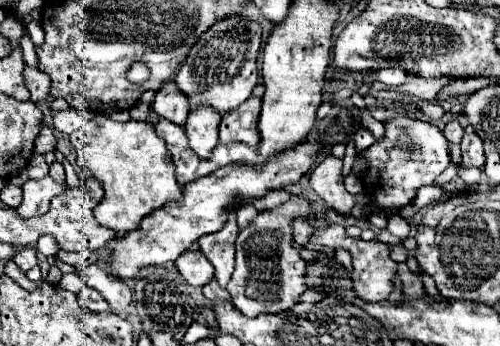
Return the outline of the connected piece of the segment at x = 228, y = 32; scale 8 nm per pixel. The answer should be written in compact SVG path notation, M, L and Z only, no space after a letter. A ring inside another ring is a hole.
M228 17L216 21L206 33L200 35L200 41L192 45L184 65L174 75L174 83L180 93L188 97L190 111L198 107L212 107L216 113L224 115L238 109L258 83L256 55L260 49L260 25L248 17Z

